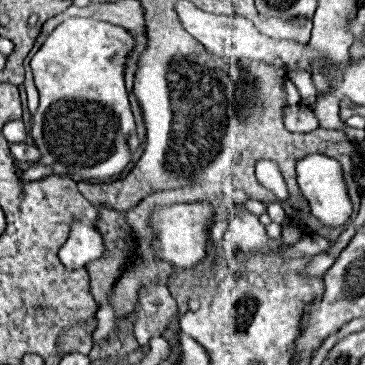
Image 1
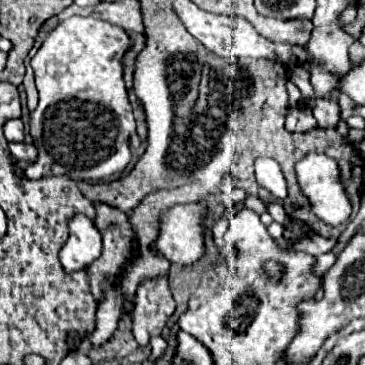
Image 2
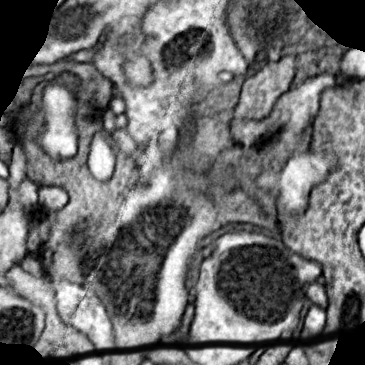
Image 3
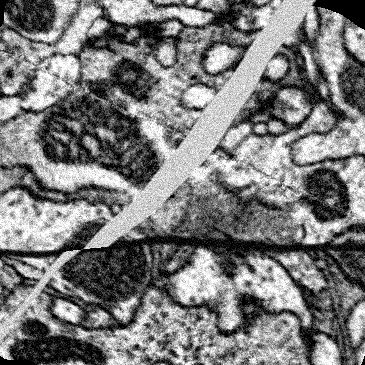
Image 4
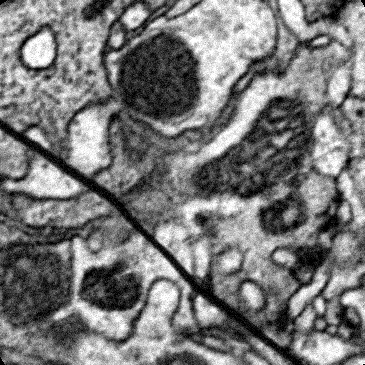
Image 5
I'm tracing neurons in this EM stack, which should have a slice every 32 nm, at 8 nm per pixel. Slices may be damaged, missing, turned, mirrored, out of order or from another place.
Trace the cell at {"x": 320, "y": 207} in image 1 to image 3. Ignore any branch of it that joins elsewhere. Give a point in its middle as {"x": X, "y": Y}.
{"x": 59, "y": 138}

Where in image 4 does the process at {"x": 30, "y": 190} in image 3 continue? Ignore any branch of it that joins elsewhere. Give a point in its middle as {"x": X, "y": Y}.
{"x": 172, "y": 28}

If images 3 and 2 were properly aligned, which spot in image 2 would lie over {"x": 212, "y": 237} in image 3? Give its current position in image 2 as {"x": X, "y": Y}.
{"x": 138, "y": 154}

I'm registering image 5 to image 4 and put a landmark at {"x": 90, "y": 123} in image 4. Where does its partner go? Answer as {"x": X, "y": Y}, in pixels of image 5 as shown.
{"x": 274, "y": 157}

